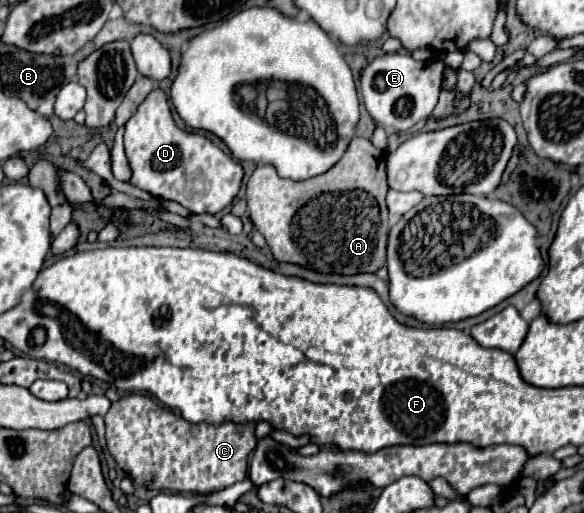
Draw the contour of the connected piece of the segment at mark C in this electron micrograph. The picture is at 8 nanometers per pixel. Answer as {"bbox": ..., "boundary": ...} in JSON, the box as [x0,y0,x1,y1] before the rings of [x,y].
{"bbox":[104,394,256,494],"boundary":[[[128,394],[120,400],[112,402],[110,412],[104,416],[106,420],[106,442],[108,452],[116,460],[116,466],[130,474],[138,486],[148,490],[176,490],[176,492],[192,492],[192,494],[212,494],[240,482],[248,474],[248,454],[256,448],[254,422],[234,424],[224,422],[222,426],[212,424],[192,424],[182,416],[172,414],[170,410],[158,406],[152,398],[142,394]]]}

